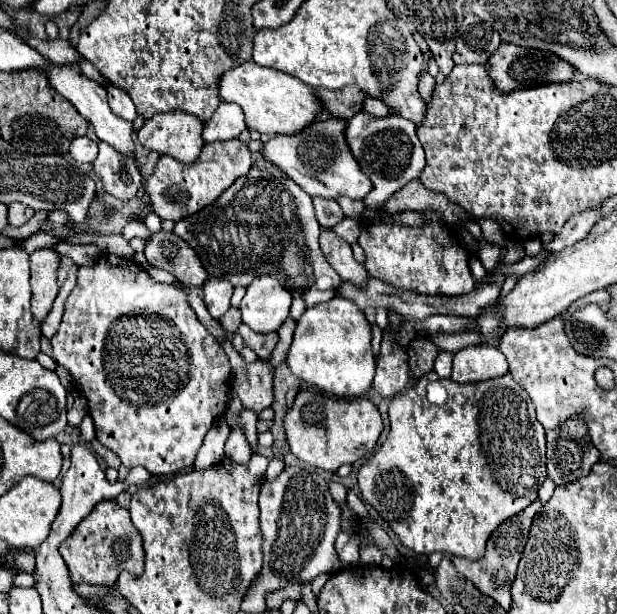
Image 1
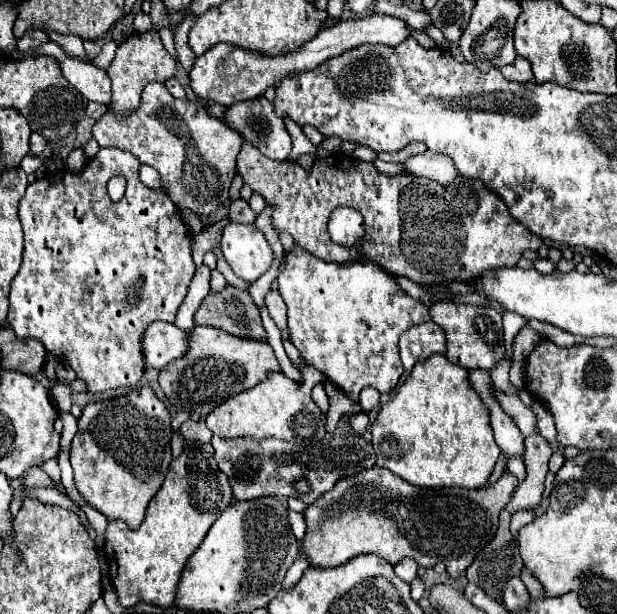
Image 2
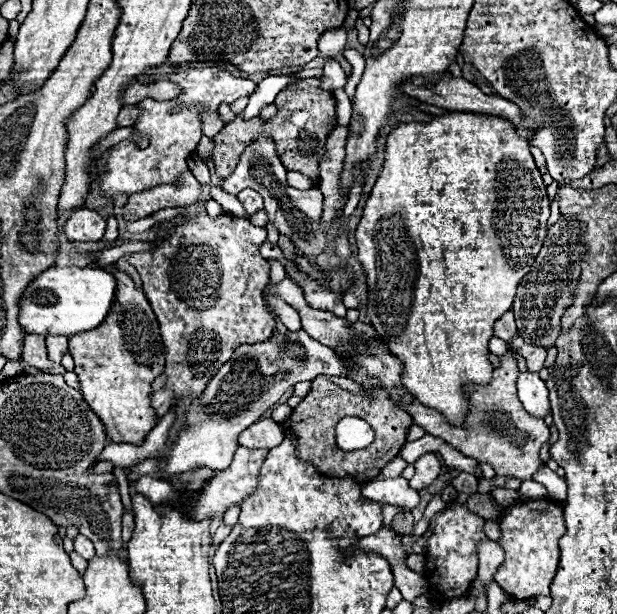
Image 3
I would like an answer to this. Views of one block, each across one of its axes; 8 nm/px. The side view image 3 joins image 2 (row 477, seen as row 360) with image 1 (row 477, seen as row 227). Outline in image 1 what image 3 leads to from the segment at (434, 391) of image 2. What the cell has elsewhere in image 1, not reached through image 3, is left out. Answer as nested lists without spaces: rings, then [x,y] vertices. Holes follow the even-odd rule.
[[[432,370],[424,376],[420,376],[410,388],[406,388],[406,392],[400,392],[398,396],[392,398],[390,406],[388,406],[388,418],[390,418],[390,434],[386,438],[386,442],[374,452],[374,456],[360,468],[358,472],[358,484],[362,490],[362,496],[368,504],[372,504],[376,508],[376,512],[388,520],[388,526],[392,528],[392,532],[400,538],[400,542],[414,550],[416,554],[432,554],[432,552],[444,552],[444,554],[452,554],[452,556],[464,556],[470,560],[480,560],[484,556],[484,548],[486,548],[486,540],[490,538],[490,534],[510,516],[518,514],[522,508],[530,506],[536,498],[538,498],[538,488],[542,486],[542,482],[546,480],[548,472],[546,472],[546,446],[544,446],[544,428],[542,424],[536,420],[536,410],[532,400],[526,396],[526,390],[516,384],[516,380],[510,374],[504,374],[500,378],[494,380],[486,380],[486,382],[476,382],[476,384],[458,384],[452,380],[444,380],[444,388],[448,392],[448,400],[442,406],[434,406],[428,402],[426,398],[426,386],[430,382],[438,382],[438,374]]]

